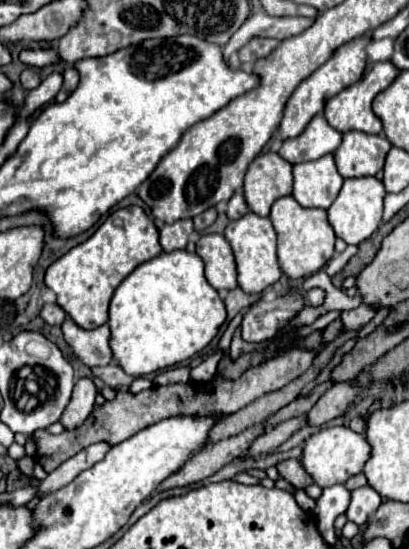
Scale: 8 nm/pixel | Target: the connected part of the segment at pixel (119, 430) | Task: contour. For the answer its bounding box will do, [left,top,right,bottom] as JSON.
[30,349,314,473]

